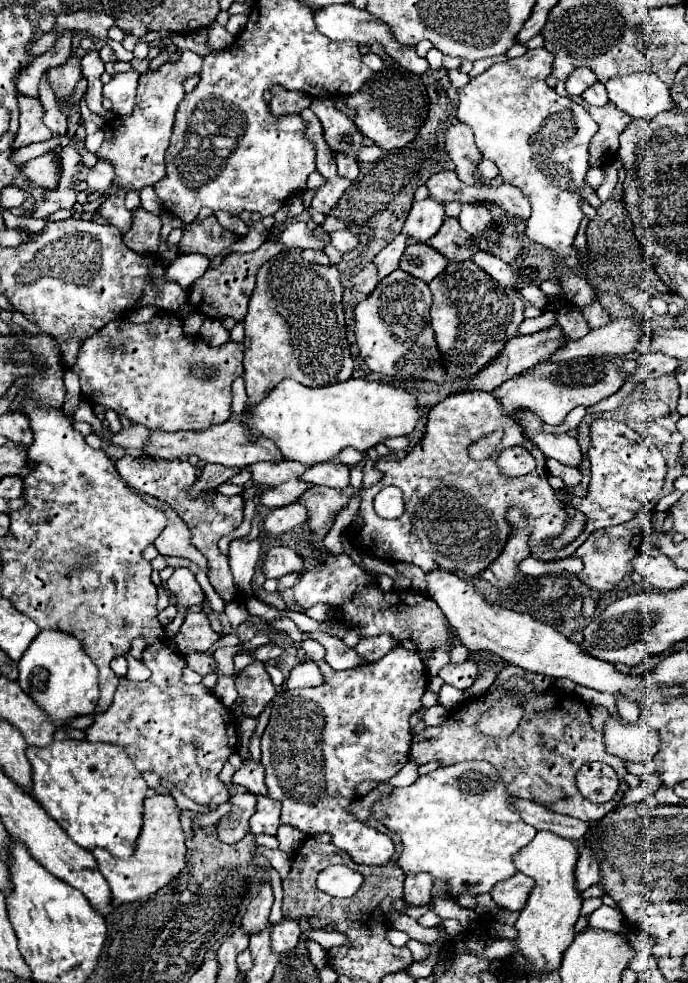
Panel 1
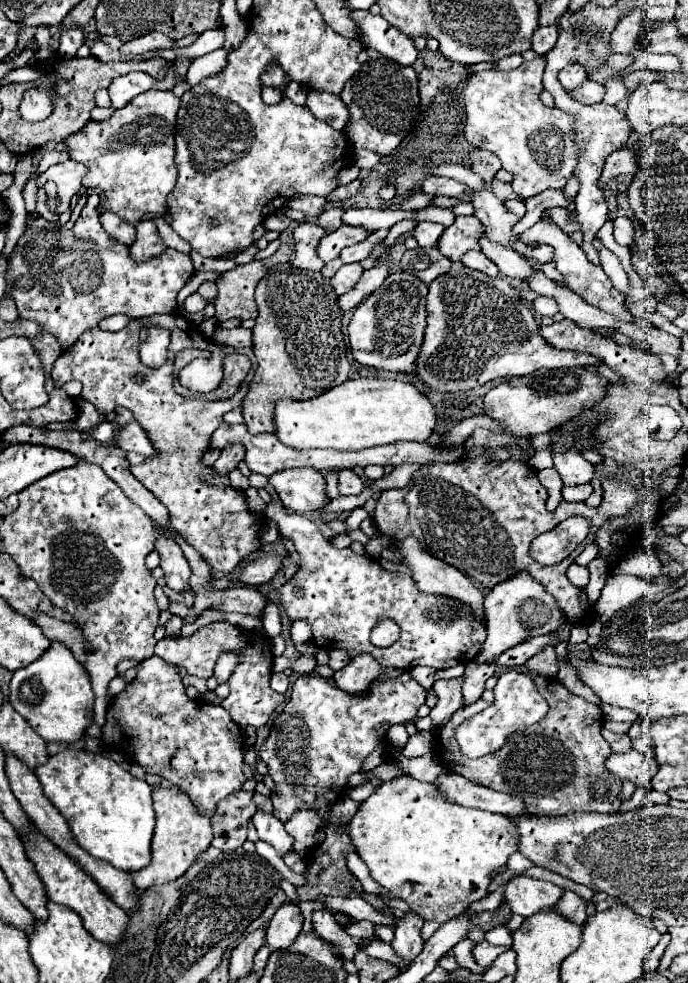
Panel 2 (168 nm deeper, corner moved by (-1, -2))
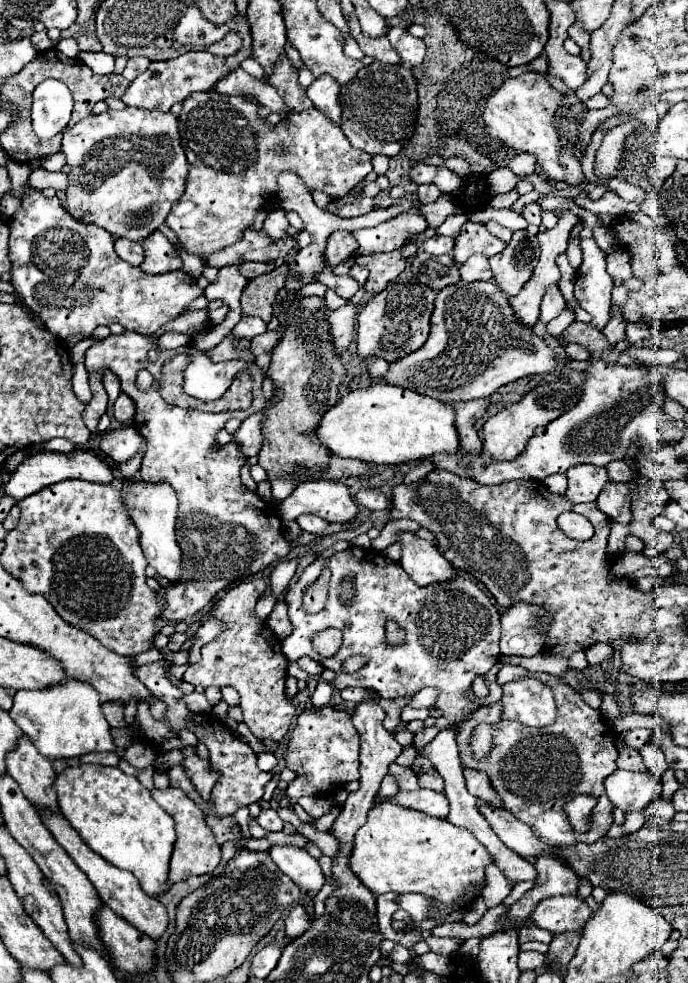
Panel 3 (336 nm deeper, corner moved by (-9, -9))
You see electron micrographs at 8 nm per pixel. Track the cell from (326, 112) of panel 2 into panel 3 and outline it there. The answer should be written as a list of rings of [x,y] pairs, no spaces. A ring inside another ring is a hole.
[[[327,74],[317,78],[307,88],[307,96],[315,104],[315,108],[319,108],[325,116],[329,116],[335,122],[341,120],[341,104],[339,104],[339,84],[337,84],[337,80],[329,78]]]

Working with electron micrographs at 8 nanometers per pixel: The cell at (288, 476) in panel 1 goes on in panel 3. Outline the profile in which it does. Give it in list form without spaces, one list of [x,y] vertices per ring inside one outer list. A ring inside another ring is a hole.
[[[333,480],[301,482],[289,498],[279,504],[281,520],[295,520],[301,514],[315,514],[325,522],[349,524],[357,518],[359,506],[345,484]]]

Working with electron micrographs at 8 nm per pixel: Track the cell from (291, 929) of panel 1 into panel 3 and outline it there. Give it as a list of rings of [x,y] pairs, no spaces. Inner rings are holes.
[[[297,904],[297,906],[293,906],[293,908],[291,908],[289,916],[285,918],[285,928],[287,928],[287,938],[289,938],[289,940],[293,940],[293,938],[301,936],[301,934],[303,934],[303,930],[307,930],[307,928],[309,928],[307,912],[305,912],[305,908],[303,908],[301,904]]]

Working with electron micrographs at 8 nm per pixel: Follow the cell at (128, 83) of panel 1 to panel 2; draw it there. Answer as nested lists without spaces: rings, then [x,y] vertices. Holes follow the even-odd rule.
[[[169,71],[165,81],[155,81],[147,73],[127,73],[119,79],[113,79],[109,85],[109,95],[113,101],[113,109],[125,107],[133,97],[145,93],[147,89],[171,89],[175,83],[175,73]]]

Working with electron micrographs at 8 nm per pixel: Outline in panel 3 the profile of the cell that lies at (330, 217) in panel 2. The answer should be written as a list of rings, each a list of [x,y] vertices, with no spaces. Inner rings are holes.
[[[333,232],[329,236],[327,242],[327,250],[325,250],[325,258],[329,266],[337,266],[343,264],[345,260],[349,260],[357,250],[357,240],[353,238],[351,232]]]

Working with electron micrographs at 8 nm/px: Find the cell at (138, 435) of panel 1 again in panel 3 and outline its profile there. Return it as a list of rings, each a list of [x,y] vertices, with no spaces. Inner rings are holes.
[[[119,394],[119,398],[113,404],[113,414],[115,414],[117,422],[121,422],[125,426],[131,426],[133,424],[133,414],[135,414],[135,402],[127,394]]]

